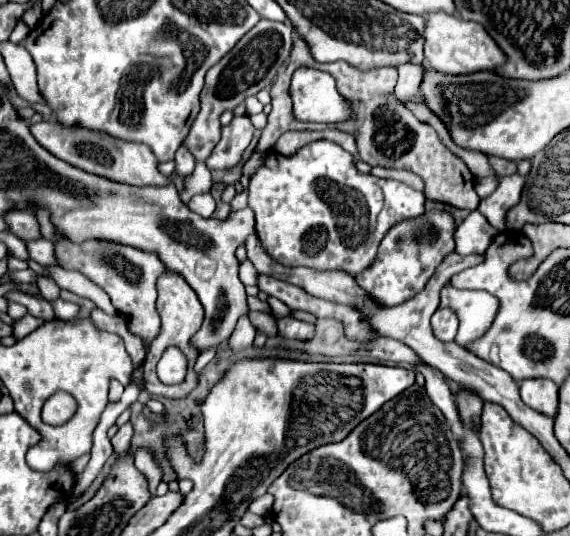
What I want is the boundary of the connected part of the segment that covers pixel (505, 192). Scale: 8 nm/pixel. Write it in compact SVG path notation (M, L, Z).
M512 174L512 176L500 178L498 188L488 198L480 200L478 210L488 218L488 222L496 230L506 228L506 214L520 200L522 186L524 186L524 178L518 174Z

